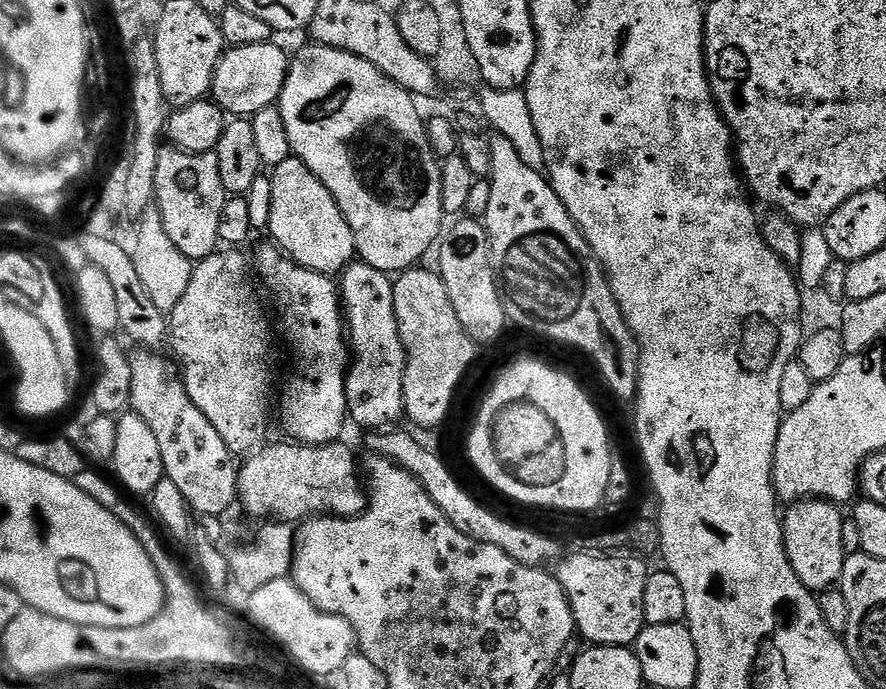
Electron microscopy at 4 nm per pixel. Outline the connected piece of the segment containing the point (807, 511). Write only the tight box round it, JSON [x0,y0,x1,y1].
[783,498,849,590]

